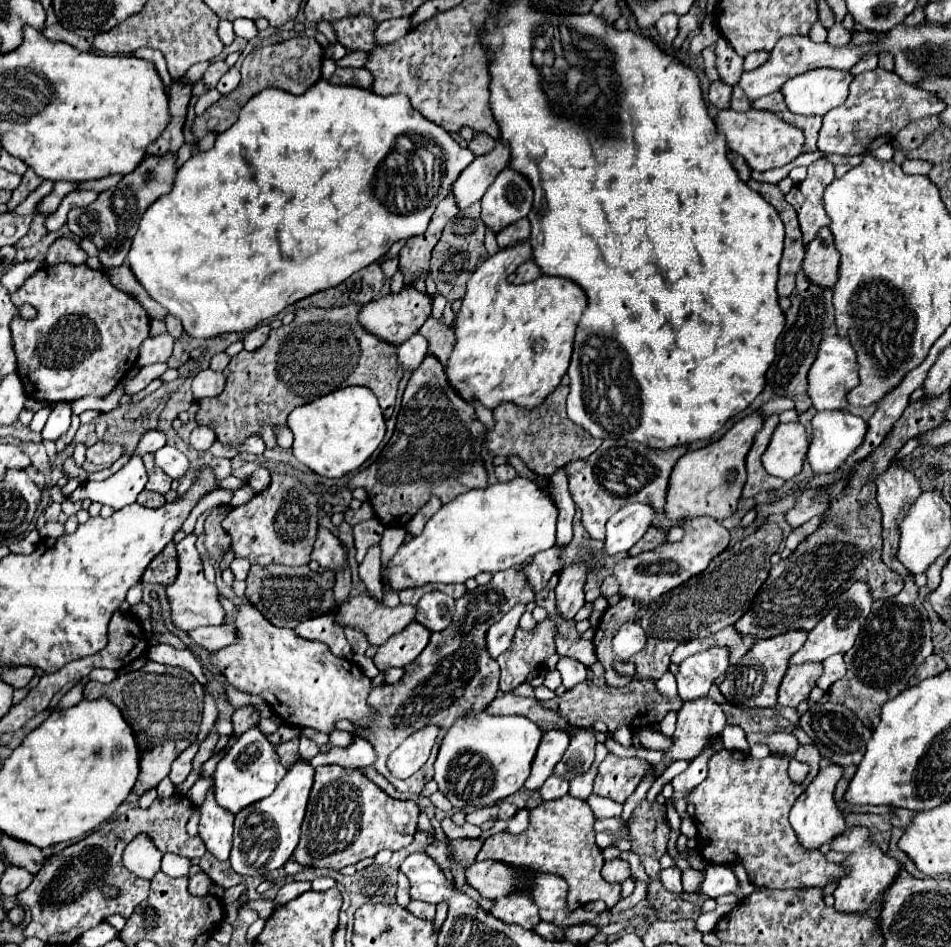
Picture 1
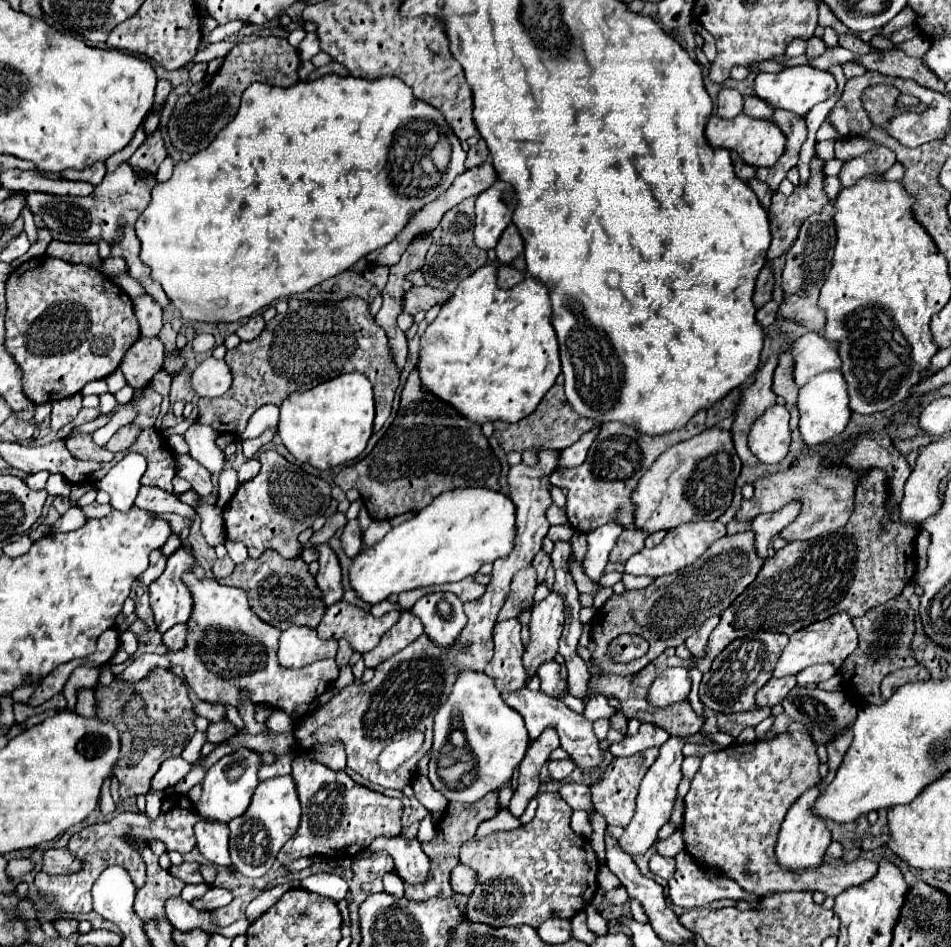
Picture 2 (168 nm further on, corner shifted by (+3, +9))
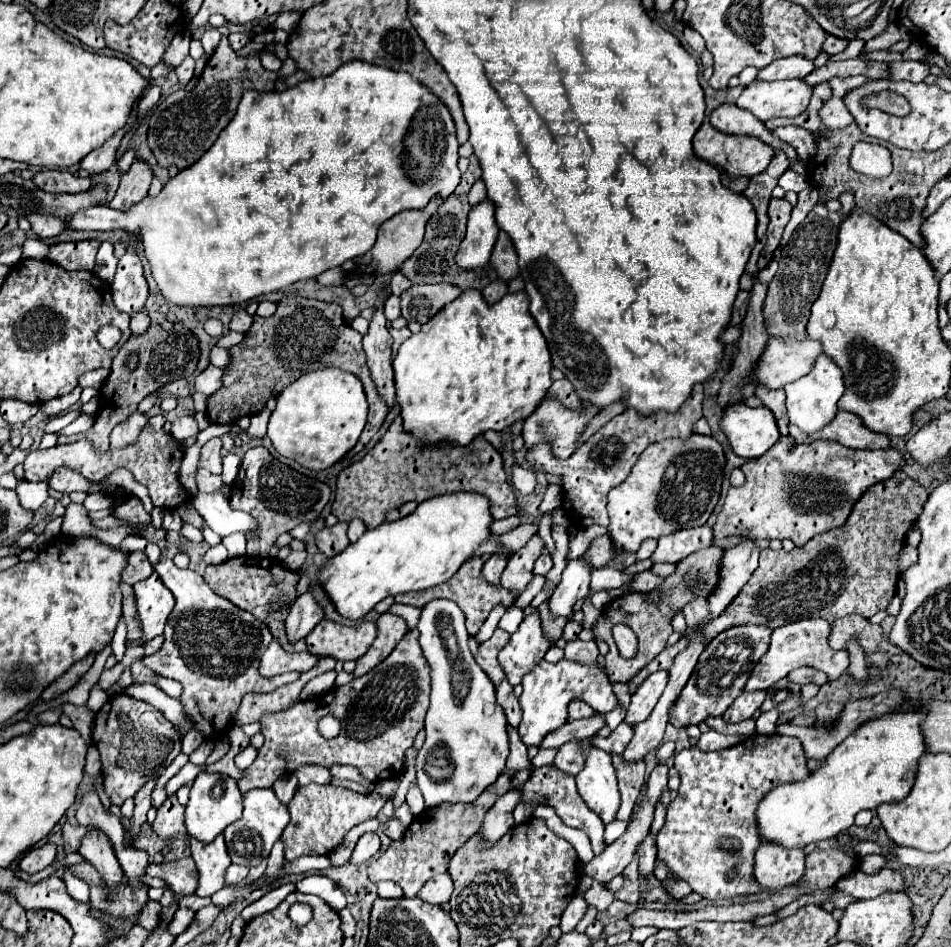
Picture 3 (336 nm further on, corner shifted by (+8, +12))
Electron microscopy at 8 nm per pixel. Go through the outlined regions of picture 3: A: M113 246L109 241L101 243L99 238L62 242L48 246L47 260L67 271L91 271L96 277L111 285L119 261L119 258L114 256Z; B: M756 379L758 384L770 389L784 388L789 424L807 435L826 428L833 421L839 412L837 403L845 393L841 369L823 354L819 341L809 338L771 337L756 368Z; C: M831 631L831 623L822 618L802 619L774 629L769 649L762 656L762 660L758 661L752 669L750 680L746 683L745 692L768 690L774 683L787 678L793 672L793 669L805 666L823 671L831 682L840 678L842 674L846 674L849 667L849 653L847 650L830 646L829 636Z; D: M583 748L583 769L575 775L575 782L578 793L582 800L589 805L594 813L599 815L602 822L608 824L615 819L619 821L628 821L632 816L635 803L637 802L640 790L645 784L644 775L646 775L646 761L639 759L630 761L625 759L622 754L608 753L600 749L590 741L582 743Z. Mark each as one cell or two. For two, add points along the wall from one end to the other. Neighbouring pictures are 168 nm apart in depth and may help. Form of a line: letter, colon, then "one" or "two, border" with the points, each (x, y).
A: two, border (101, 243), (95, 253), (92, 271)
B: two, border (822, 354), (815, 360), (808, 373), (791, 380), (784, 387)
C: one
D: two, border (613, 756), (611, 760), (615, 772), (619, 800), (618, 808), (614, 813), (615, 818)

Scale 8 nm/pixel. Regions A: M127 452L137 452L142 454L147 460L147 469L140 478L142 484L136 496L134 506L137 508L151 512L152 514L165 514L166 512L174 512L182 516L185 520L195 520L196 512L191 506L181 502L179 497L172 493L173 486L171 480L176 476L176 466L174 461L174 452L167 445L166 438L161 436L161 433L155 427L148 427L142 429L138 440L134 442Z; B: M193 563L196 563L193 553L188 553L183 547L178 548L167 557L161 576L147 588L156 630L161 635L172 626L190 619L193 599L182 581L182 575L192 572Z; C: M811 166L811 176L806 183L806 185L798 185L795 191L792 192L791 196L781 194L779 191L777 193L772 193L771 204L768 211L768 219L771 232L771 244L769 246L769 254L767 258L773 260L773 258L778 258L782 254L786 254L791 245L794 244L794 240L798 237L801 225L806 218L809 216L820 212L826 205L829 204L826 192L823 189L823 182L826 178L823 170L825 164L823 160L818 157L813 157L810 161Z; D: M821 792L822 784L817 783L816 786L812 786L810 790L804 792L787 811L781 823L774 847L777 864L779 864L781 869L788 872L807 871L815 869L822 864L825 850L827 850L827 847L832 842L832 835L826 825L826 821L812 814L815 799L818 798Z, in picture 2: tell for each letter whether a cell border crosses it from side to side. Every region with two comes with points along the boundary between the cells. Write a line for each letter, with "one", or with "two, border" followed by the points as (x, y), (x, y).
A: two, border (141, 485), (154, 485), (171, 493)
B: one
C: one
D: one

